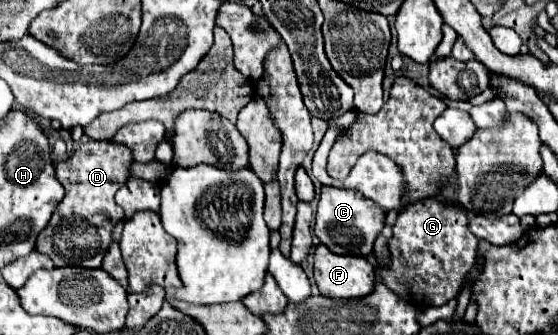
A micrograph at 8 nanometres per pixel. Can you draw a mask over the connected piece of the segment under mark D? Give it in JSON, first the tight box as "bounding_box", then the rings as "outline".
{"bounding_box":[36,141,132,267],"outline":[[[88,141],[70,159],[56,163],[56,177],[66,189],[66,195],[52,213],[48,227],[38,235],[36,251],[48,255],[56,267],[100,267],[112,241],[112,229],[124,217],[114,195],[128,181],[132,161],[132,151],[120,143]]]}

